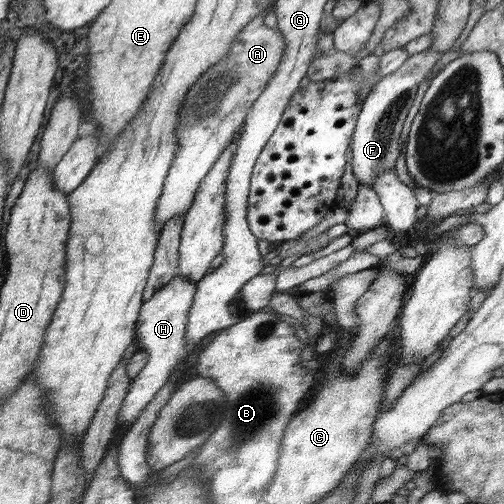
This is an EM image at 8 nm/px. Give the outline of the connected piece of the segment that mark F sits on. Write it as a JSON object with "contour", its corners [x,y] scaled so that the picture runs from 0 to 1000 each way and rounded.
{"contour":[[[962,4],[952,10],[950,14],[940,14],[935,22],[933,22],[933,28],[929,30],[929,40],[925,42],[925,52],[921,54],[921,60],[917,60],[917,63],[913,65],[913,71],[905,77],[905,81],[901,83],[901,87],[891,95],[887,97],[885,101],[877,101],[873,103],[871,99],[857,99],[857,97],[845,97],[845,99],[839,99],[837,103],[831,103],[829,107],[823,107],[823,109],[812,109],[812,117],[802,125],[798,127],[798,131],[786,141],[782,143],[780,149],[774,149],[774,151],[768,151],[768,153],[762,153],[762,155],[756,155],[736,177],[734,185],[730,185],[730,190],[726,192],[726,196],[722,196],[720,204],[716,206],[716,226],[710,228],[710,234],[708,234],[708,250],[704,254],[704,260],[702,260],[702,270],[700,270],[700,276],[698,276],[698,337],[700,337],[700,345],[706,353],[706,357],[712,361],[714,367],[726,367],[726,369],[732,369],[732,371],[738,371],[740,373],[740,361],[744,359],[744,353],[754,345],[754,341],[758,341],[760,337],[766,337],[766,335],[776,335],[778,331],[784,329],[786,325],[786,317],[790,317],[790,310],[794,310],[794,290],[790,290],[790,274],[794,274],[794,258],[798,258],[798,250],[802,250],[802,238],[806,238],[806,226],[810,226],[810,218],[813,218],[813,210],[817,210],[817,202],[821,202],[821,190],[825,190],[825,179],[829,179],[829,167],[833,167],[833,163],[837,163],[845,153],[847,153],[847,147],[849,143],[853,143],[853,139],[857,139],[857,135],[861,135],[861,131],[865,131],[865,123],[869,123],[869,119],[873,119],[873,115],[877,115],[877,111],[881,111],[881,107],[887,103],[887,101],[911,101],[913,99],[913,93],[917,89],[917,85],[921,85],[921,81],[925,81],[925,75],[929,73],[929,69],[933,69],[933,63],[937,62],[937,58],[940,56],[940,52],[944,50],[944,46],[950,42],[952,34],[960,28],[960,16],[962,16]]]}

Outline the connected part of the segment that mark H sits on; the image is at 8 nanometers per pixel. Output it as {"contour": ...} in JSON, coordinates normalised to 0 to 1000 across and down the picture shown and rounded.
{"contour":[[[349,548],[337,562],[308,579],[298,595],[286,597],[280,609],[280,631],[272,647],[274,677],[270,687],[282,698],[294,700],[290,726],[262,750],[254,778],[246,788],[236,823],[236,845],[230,853],[230,869],[238,865],[270,837],[280,817],[296,806],[312,778],[333,758],[339,738],[351,722],[371,708],[367,659],[375,643],[375,619],[383,607],[383,593],[391,579],[391,560],[369,556],[361,548]]]}

